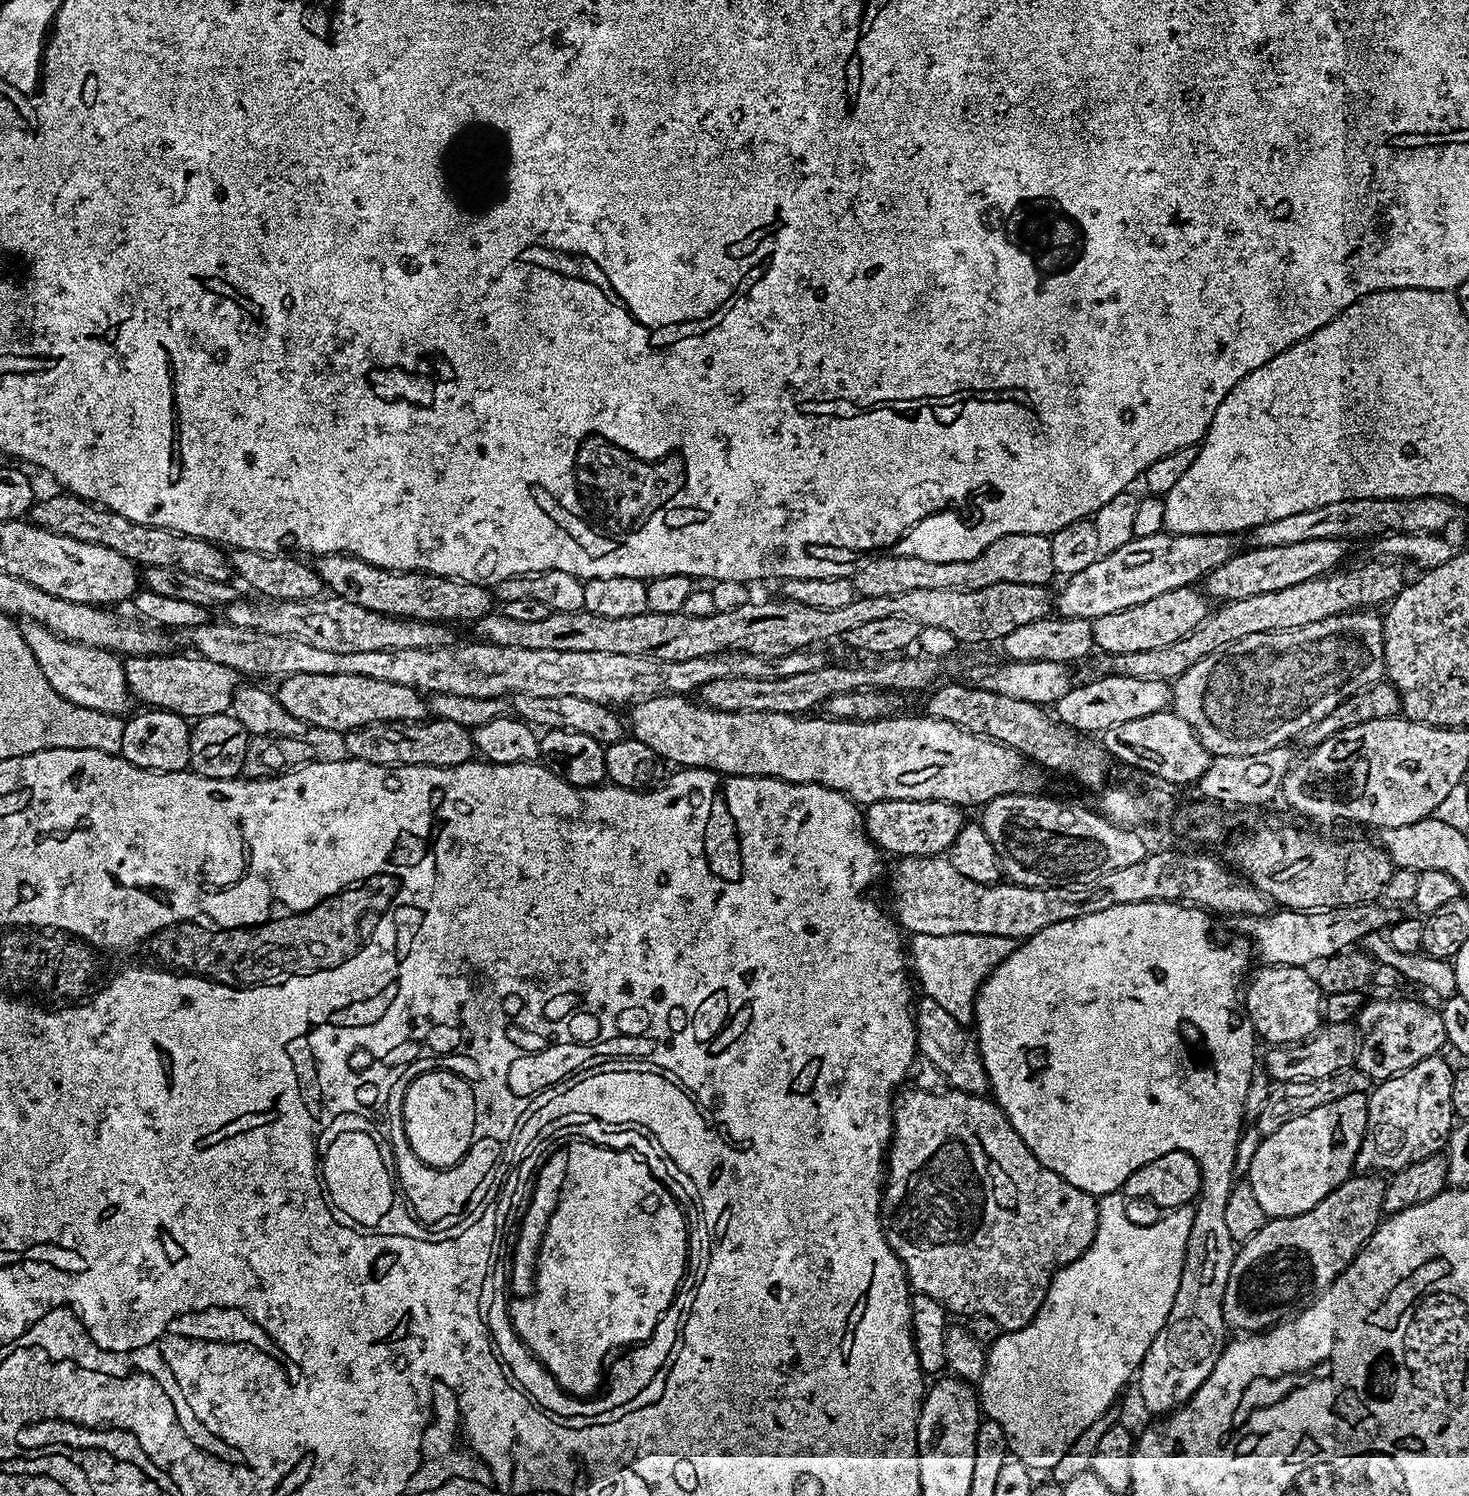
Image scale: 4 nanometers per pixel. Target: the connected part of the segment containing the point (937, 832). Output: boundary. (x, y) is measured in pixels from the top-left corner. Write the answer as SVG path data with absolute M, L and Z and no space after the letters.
M884 799L865 807L865 835L883 853L893 852L893 857L901 856L938 856L947 853L958 838L959 831L966 823L965 813L960 805L942 802L941 800L890 800Z

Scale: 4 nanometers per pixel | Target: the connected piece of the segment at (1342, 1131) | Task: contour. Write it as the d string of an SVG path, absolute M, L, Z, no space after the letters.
M1359 1092L1346 1094L1346 1098L1338 1098L1338 1102L1318 1106L1318 1110L1310 1110L1310 1114L1302 1114L1302 1118L1290 1118L1286 1126L1278 1126L1274 1134L1263 1137L1254 1154L1254 1162L1250 1162L1248 1167L1246 1183L1254 1190L1265 1217L1302 1214L1318 1206L1318 1202L1322 1202L1322 1198L1326 1198L1330 1190L1334 1190L1343 1180L1353 1175L1356 1155L1364 1137L1367 1121L1368 1096Z

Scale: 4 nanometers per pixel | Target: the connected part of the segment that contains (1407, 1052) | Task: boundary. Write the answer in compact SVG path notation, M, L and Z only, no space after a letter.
M1371 1000L1354 1017L1360 1037L1355 1067L1365 1072L1369 1081L1388 1080L1410 1070L1418 1062L1437 1055L1445 1047L1444 1027L1439 1011L1416 1000Z

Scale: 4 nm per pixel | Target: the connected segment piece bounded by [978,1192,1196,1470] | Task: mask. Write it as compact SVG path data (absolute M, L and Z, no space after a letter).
M1110 1192L1106 1196L1099 1197L1096 1209L1098 1210L1098 1226L1094 1234L1094 1242L1080 1255L1077 1260L1070 1262L1061 1268L1050 1282L1046 1298L1038 1310L1038 1314L1022 1330L1004 1332L987 1349L988 1365L982 1374L978 1385L978 1403L983 1415L989 1420L998 1422L1002 1430L1006 1430L1006 1442L1009 1453L1015 1459L1021 1460L1026 1467L1039 1470L1051 1470L1056 1463L1061 1461L1062 1454L1066 1453L1068 1447L1095 1419L1106 1413L1108 1407L1117 1403L1116 1395L1128 1384L1128 1379L1137 1375L1144 1355L1150 1350L1150 1342L1162 1330L1166 1318L1170 1314L1170 1306L1174 1306L1174 1294L1178 1294L1178 1282L1182 1278L1182 1266L1184 1265L1184 1255L1186 1254L1186 1242L1190 1238L1190 1230L1196 1223L1196 1209L1192 1206L1174 1208L1163 1213L1161 1220L1156 1220L1153 1224L1135 1224L1128 1217L1128 1212L1124 1209L1126 1200L1120 1192Z

